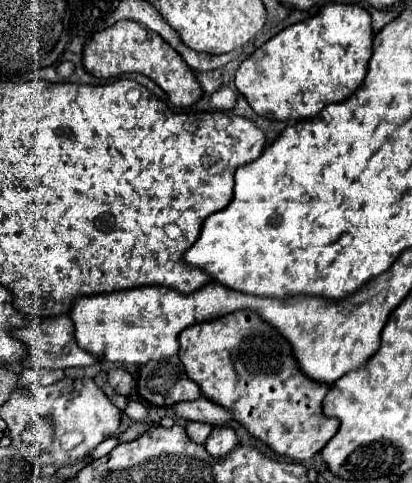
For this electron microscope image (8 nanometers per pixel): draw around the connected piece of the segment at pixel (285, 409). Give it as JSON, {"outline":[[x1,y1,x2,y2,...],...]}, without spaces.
{"outline":[[231,312,193,324,183,330,179,344,179,358,185,372,199,384,201,394,229,412,233,410,235,420,279,456,309,460,337,434,339,420,325,416,321,406,329,386,309,382,301,374,289,342,261,320,259,314]]}

